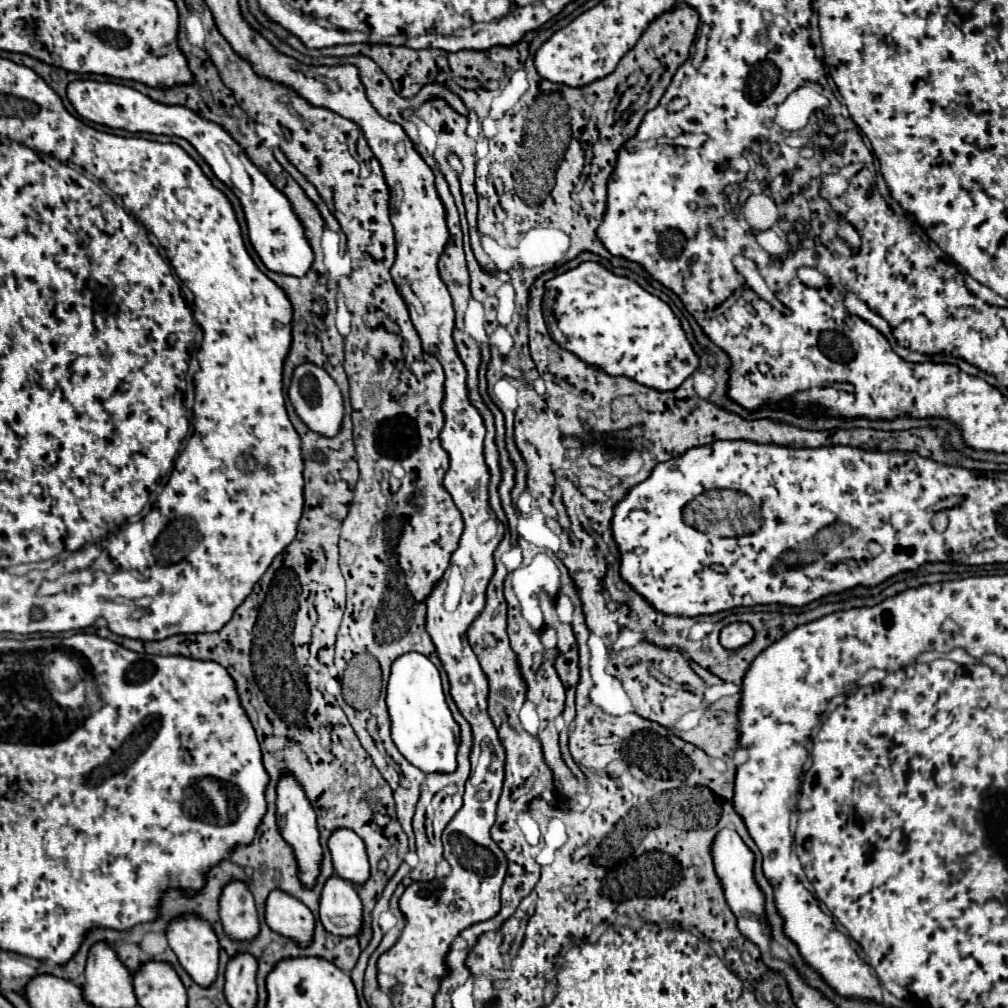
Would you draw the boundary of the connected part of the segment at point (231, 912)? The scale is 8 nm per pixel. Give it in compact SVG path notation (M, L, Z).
M229 882L221 894L221 924L229 938L251 942L259 934L259 918L245 882Z

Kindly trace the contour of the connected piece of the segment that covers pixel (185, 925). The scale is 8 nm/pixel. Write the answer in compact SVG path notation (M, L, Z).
M197 916L173 920L167 928L167 942L193 982L199 986L211 986L215 982L219 970L219 942L205 920Z

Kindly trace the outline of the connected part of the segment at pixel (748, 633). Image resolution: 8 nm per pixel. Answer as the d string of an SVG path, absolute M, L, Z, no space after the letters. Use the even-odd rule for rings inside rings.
M733 622L721 630L721 646L725 650L739 650L741 646L749 644L753 636L755 636L755 630L751 628L751 624Z

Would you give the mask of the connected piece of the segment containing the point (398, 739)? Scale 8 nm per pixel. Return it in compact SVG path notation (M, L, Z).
M407 652L393 662L387 684L387 708L391 716L393 742L413 766L425 774L451 774L457 770L459 724L445 702L439 670L427 656Z

